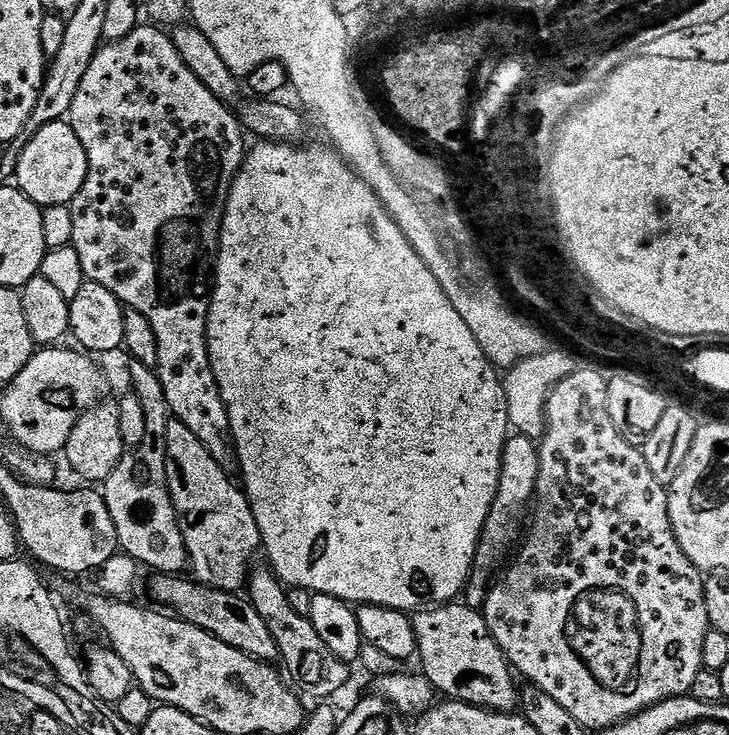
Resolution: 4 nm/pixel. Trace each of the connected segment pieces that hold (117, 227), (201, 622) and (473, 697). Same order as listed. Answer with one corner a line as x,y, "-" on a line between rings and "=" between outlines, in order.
160,26
136,27
120,41
105,43
90,62
90,70
82,78
82,86
78,86
78,94
74,94
74,106
70,106
66,120
72,125
74,134
78,134
78,142
86,150
88,173
86,182
82,182
82,190
78,190
70,205
74,214
74,238
71,246
78,250
78,258
82,262
82,270
89,281
98,283
117,296
124,306
138,310
138,314
146,314
150,318
150,326
154,326
154,334
158,338
158,358
156,372
160,375
162,390
166,390
168,411
182,426
194,430
194,434
210,450
214,462
224,465
224,471
232,474
237,471
238,461
236,449
230,439
230,414
226,402
222,402
222,394
218,390
218,382
214,378
214,370
210,366
208,353
208,301
210,285
214,280
216,251
220,248
220,227
224,221
224,211
228,201
228,191
236,180
240,167
244,165
246,133
231,107
210,92
190,74
186,62
178,54
171,35
=
156,574
153,577
153,598
165,604
160,606
171,610
179,619
214,634
214,638
226,642
226,646
234,646
234,650
242,650
242,654
252,656
255,660
272,662
279,657
274,634
270,632
270,626
266,626
266,618
254,610
251,599
234,592
208,588
205,584
197,584
192,578
183,580
185,577
180,574
=
463,602
425,606
412,616
412,625
416,635
418,661
424,667
421,668
422,675
436,687
441,697
461,700
464,704
473,704
479,708
491,708
494,712
512,712
519,705
521,689
516,688
517,677
498,642
494,642
484,621
483,611

